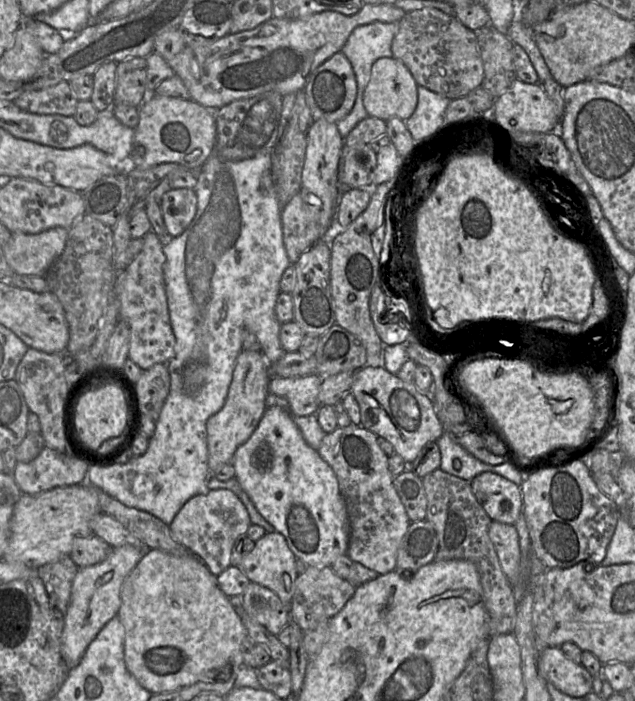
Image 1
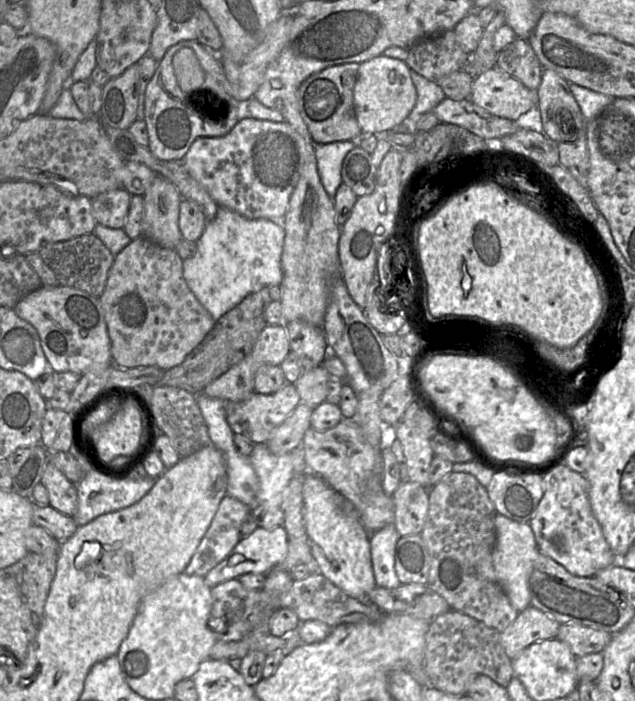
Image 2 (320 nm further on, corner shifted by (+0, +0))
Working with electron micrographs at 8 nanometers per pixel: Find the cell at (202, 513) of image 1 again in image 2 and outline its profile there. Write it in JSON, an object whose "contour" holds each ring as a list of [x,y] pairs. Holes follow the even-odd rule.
{"contour":[[[226,494],[184,573],[204,577],[223,561],[241,539],[241,525],[249,513],[249,506]]]}

